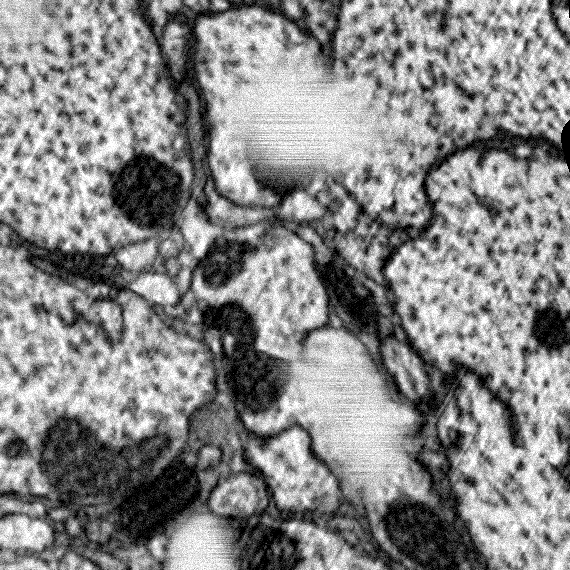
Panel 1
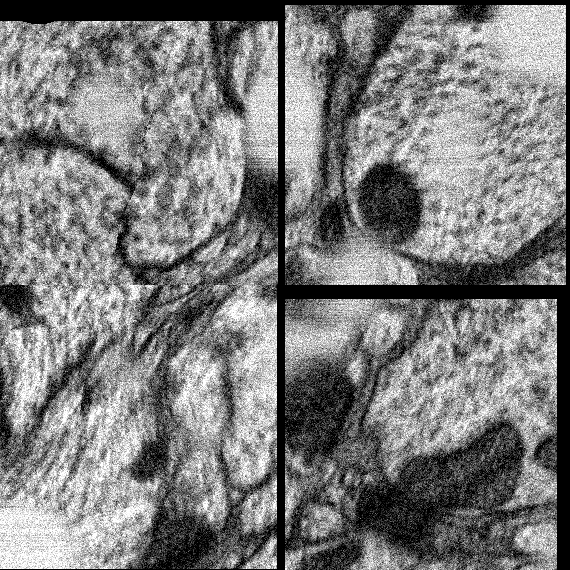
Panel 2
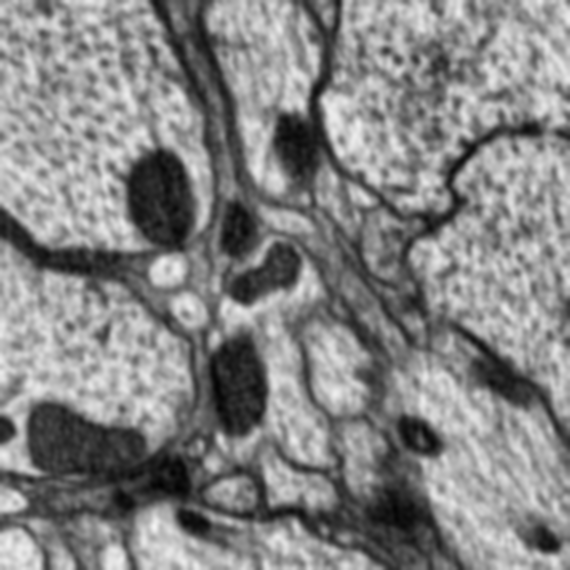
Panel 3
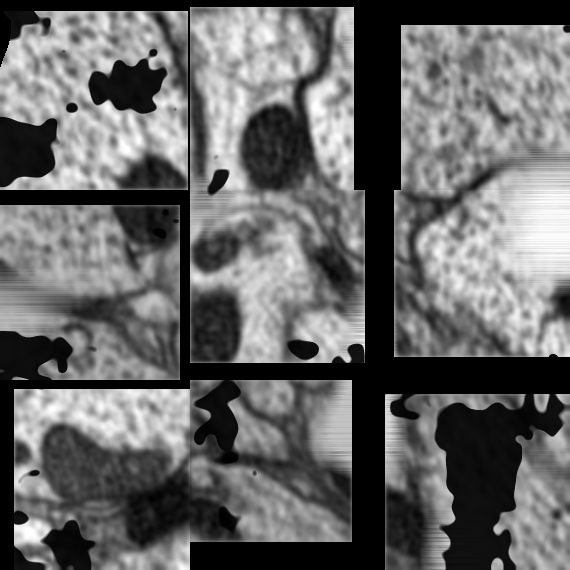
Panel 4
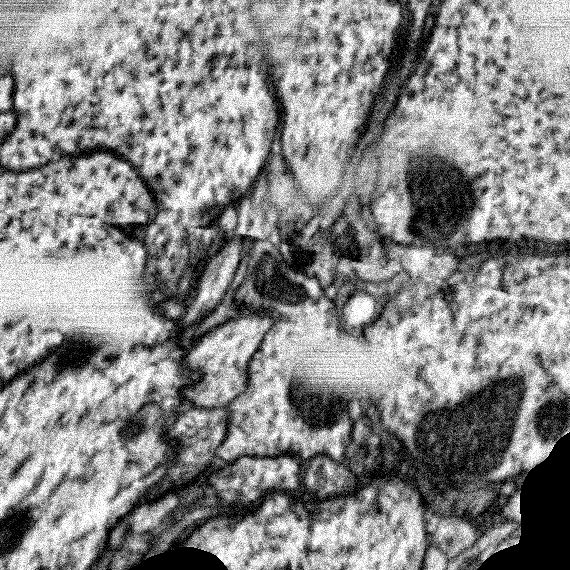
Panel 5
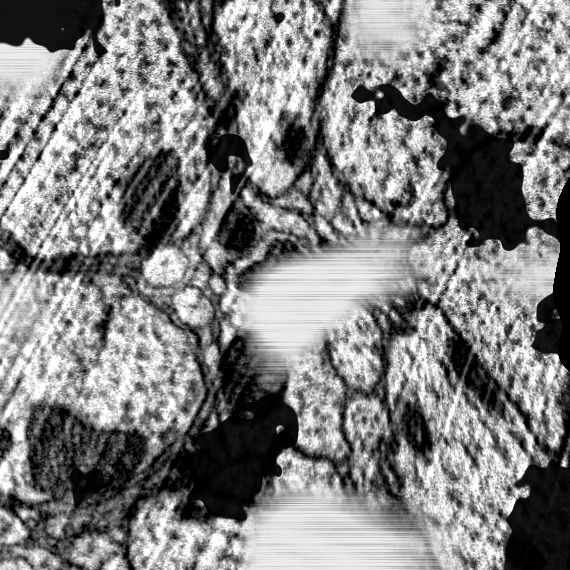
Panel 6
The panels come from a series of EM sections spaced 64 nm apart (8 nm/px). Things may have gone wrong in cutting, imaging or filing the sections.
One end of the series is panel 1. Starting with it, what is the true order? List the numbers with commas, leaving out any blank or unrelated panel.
1, 4, 2, 3, 6, 5

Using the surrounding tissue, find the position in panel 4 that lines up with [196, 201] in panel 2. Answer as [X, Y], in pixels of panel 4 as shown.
[405, 175]

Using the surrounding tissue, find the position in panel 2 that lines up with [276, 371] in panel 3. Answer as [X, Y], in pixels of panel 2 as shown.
[268, 389]

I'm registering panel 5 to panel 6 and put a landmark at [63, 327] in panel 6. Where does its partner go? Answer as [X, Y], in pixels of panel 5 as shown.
[496, 302]

